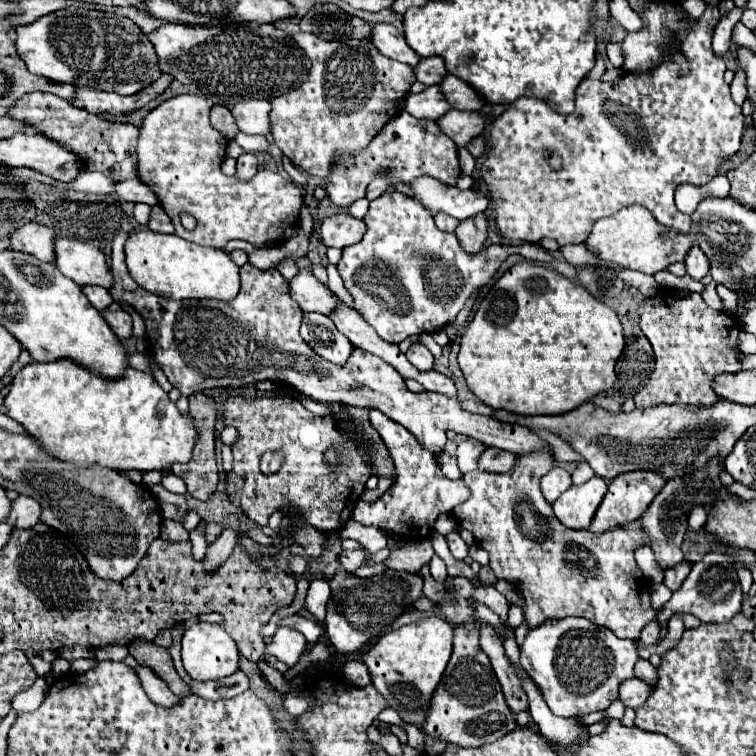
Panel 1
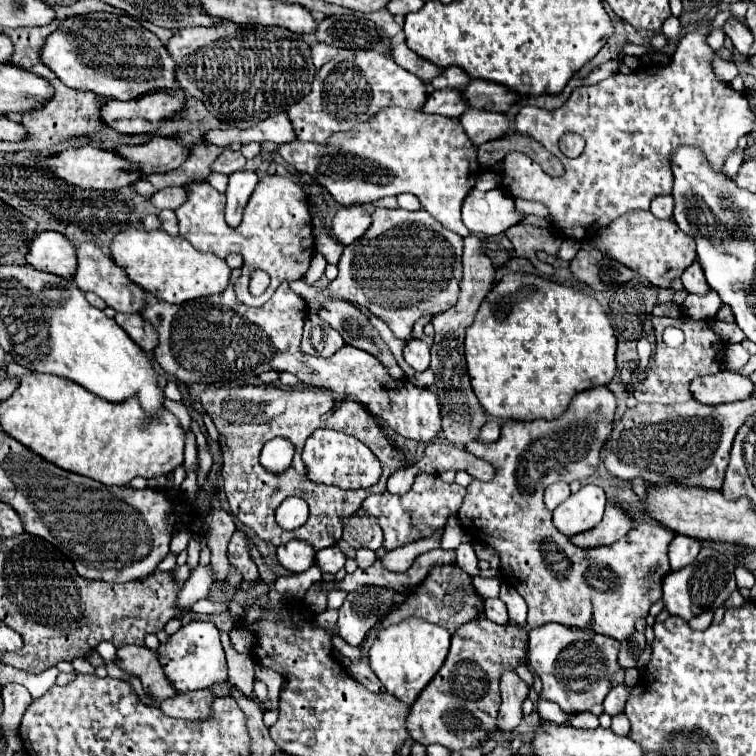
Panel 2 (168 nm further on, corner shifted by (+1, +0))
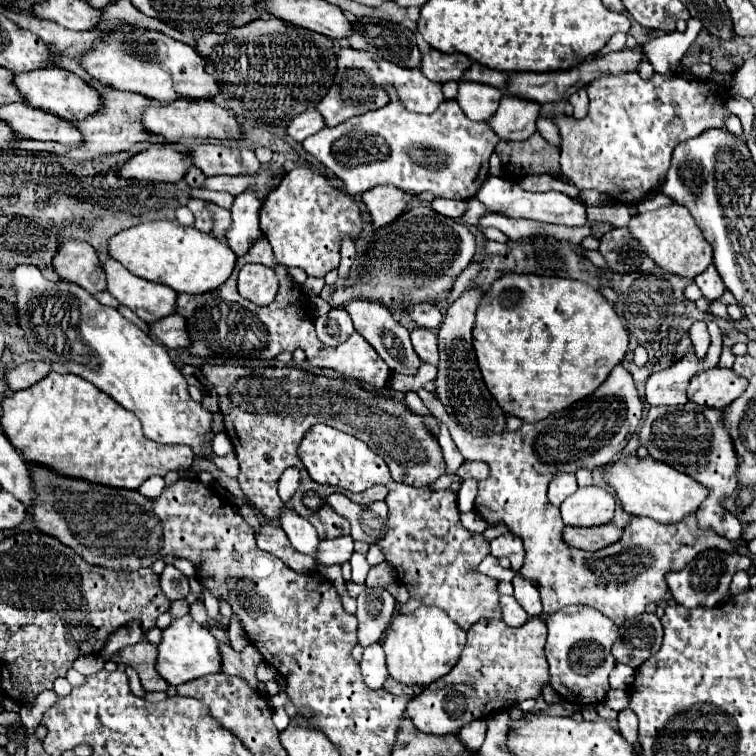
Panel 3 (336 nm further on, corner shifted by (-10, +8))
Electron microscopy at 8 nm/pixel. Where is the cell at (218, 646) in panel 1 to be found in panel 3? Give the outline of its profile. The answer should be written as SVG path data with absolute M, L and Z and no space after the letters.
M190 614L184 618L176 618L164 632L162 632L162 642L158 644L158 672L160 676L172 684L184 684L208 674L216 674L222 670L222 654L220 654L220 644L214 638L214 634L198 624Z

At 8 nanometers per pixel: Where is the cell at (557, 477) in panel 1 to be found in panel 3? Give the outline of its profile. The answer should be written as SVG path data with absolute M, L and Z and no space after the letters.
M558 474L548 488L548 498L554 506L560 506L570 494L574 494L578 490L576 484L576 476L574 474Z

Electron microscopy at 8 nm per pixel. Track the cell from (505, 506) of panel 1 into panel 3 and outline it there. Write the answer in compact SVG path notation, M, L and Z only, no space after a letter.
M616 366L598 390L570 408L538 422L524 422L516 432L504 430L488 438L468 434L452 422L435 393L424 388L416 393L432 414L444 414L442 422L448 426L452 440L466 460L484 460L490 466L490 476L478 484L474 510L488 526L504 524L512 534L522 538L526 560L520 574L538 586L544 616L576 604L590 606L616 626L622 626L624 620L642 614L648 602L662 602L668 592L664 578L668 570L680 570L680 566L712 546L718 546L718 550L734 550L738 544L718 534L700 534L694 516L676 524L660 524L634 516L616 544L596 552L586 552L564 542L560 510L552 506L546 496L550 480L560 472L576 472L580 468L600 470L612 464L642 418L642 402L634 388L632 374L622 366Z

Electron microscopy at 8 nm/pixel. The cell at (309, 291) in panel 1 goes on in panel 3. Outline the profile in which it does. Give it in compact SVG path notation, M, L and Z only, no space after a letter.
M352 300L344 306L344 310L350 314L356 332L362 334L370 342L370 346L380 354L380 358L388 364L392 372L416 374L422 360L414 354L414 348L410 344L410 332L392 318L386 306L380 306L378 302L368 302L368 300Z

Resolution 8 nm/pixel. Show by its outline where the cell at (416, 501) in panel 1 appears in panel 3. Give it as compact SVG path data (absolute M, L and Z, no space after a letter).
M394 482L388 488L386 504L390 510L390 528L378 546L384 550L386 562L396 570L398 580L410 592L410 600L400 606L400 614L410 614L420 606L436 606L462 630L468 630L482 618L500 618L498 582L478 572L478 564L490 554L490 546L480 534L462 526L456 492Z

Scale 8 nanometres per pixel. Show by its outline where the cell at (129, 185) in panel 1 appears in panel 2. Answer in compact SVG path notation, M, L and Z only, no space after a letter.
M163 188L151 198L151 202L161 210L163 208L177 210L185 202L185 198L187 198L187 190L183 190L183 188Z

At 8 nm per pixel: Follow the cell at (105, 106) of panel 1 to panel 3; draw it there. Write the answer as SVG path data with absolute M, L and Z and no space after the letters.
M174 100L170 104L150 104L142 112L144 128L162 138L164 142L178 142L184 138L240 138L240 124L234 114L222 106L216 106L212 100Z

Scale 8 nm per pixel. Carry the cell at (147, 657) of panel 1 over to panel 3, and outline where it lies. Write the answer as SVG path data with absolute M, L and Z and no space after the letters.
M140 640L140 642L126 646L118 652L118 660L122 660L124 664L132 666L138 672L144 690L166 692L168 682L158 674L156 658L158 658L158 650L148 640Z

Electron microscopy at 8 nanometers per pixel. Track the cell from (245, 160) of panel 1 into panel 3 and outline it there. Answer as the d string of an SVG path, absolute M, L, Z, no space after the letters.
M252 188L244 190L234 198L234 204L230 210L232 228L228 230L228 246L234 250L236 256L246 254L262 234L258 228L260 206L262 206L262 200Z

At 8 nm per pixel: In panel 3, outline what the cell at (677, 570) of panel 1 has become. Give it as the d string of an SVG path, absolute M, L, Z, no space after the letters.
M688 402L680 406L652 406L646 412L640 432L640 446L648 448L648 454L654 460L666 462L672 468L688 474L696 482L704 484L709 490L708 498L696 512L700 530L712 530L726 540L738 540L742 536L742 524L739 519L728 512L722 503L738 490L738 458L730 430L724 422L722 408L700 406Z

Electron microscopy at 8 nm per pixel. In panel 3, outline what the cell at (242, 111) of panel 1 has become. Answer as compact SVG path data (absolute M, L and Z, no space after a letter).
M306 110L306 112L302 112L290 120L286 132L296 142L302 142L304 138L316 134L320 128L324 128L324 120L320 118L320 114L316 114L316 110Z

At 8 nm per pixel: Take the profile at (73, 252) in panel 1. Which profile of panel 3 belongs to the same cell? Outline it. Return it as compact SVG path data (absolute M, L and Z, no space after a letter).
M108 258L104 264L106 290L134 314L138 314L146 324L160 320L174 312L176 292L164 284L152 284L130 274L118 260Z

